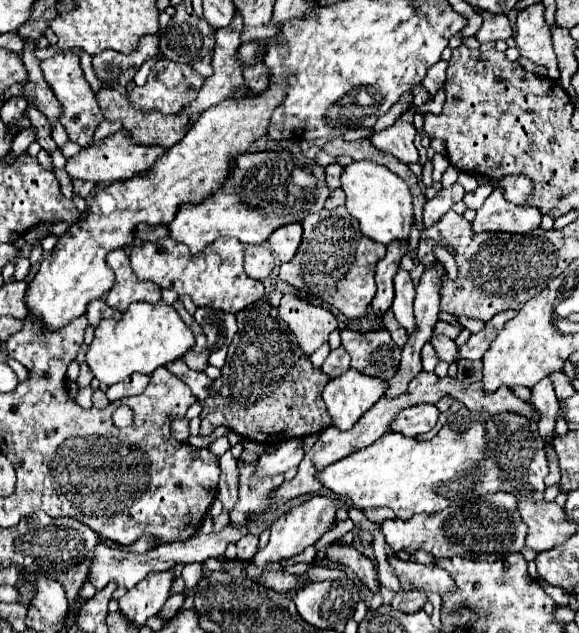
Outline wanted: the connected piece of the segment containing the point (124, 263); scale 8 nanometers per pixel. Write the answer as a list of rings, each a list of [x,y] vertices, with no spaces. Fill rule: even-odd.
[[[115,249],[107,255],[107,263],[115,273],[115,285],[107,293],[105,303],[119,311],[125,313],[127,307],[135,301],[147,301],[147,303],[159,303],[161,299],[161,287],[155,285],[153,281],[141,281],[133,275],[129,267],[129,257],[125,255],[123,249]]]

